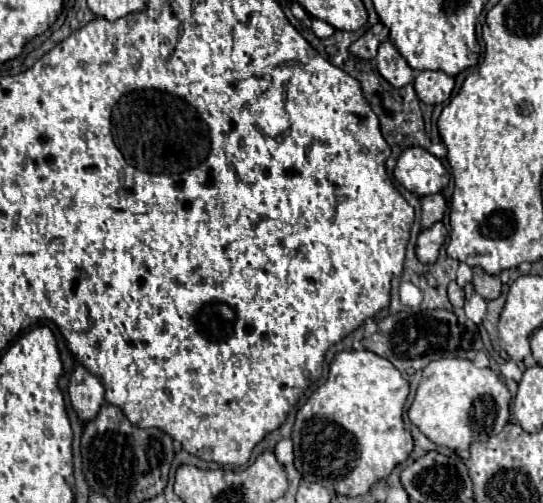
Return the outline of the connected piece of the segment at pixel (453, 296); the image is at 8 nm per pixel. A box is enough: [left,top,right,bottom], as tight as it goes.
[447,282,465,308]

